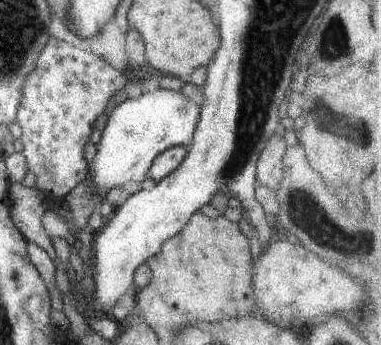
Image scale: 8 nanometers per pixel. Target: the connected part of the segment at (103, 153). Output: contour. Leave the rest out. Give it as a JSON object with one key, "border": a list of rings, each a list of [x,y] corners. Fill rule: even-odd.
{"border":[[[156,89],[153,92],[144,93],[138,98],[126,99],[114,107],[114,110],[109,114],[108,123],[102,131],[102,139],[97,144],[96,157],[88,163],[89,174],[92,175],[92,183],[94,183],[92,189],[104,197],[110,189],[122,187],[128,181],[144,181],[144,178],[149,176],[154,159],[160,153],[175,146],[190,148],[199,118],[200,106],[183,95],[180,90]]]}

